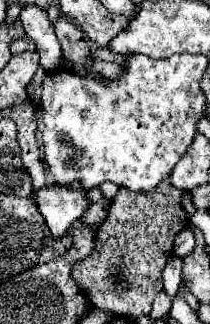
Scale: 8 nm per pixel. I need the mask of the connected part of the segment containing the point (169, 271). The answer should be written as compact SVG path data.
M171 256L163 270L163 292L171 298L177 296L177 284L181 284L181 258Z

